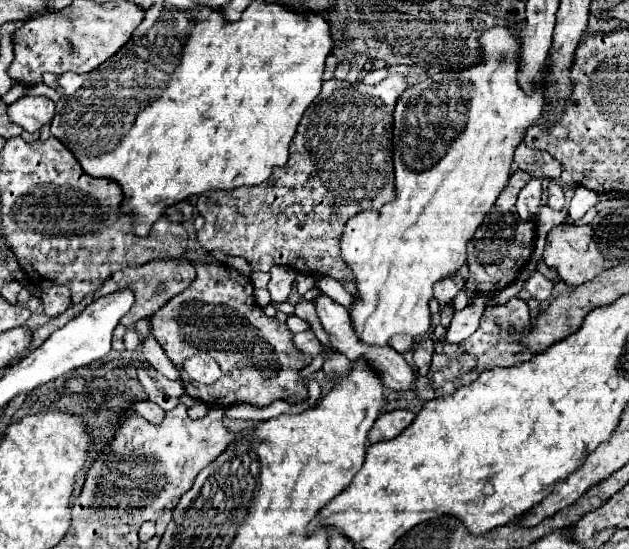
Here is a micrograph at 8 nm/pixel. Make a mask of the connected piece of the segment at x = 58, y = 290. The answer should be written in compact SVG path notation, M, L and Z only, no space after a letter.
M52 284L50 288L42 290L40 300L42 300L44 312L48 316L58 316L58 314L62 314L70 306L70 290L66 286Z

